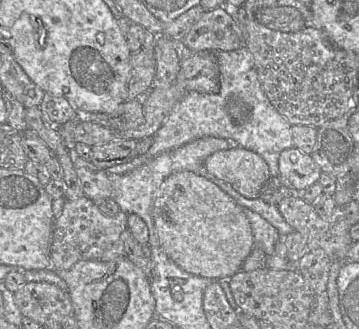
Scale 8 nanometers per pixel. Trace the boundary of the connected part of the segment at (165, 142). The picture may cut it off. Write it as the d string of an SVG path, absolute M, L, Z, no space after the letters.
M246 45L233 51L215 51L215 54L219 65L219 92L203 94L192 91L185 95L153 136L150 149L131 162L106 168L108 176L131 172L162 153L204 137L237 142L239 146L260 155L267 163L271 176L280 176L278 165L280 153L294 147L292 125L275 109L266 96L253 55Z

